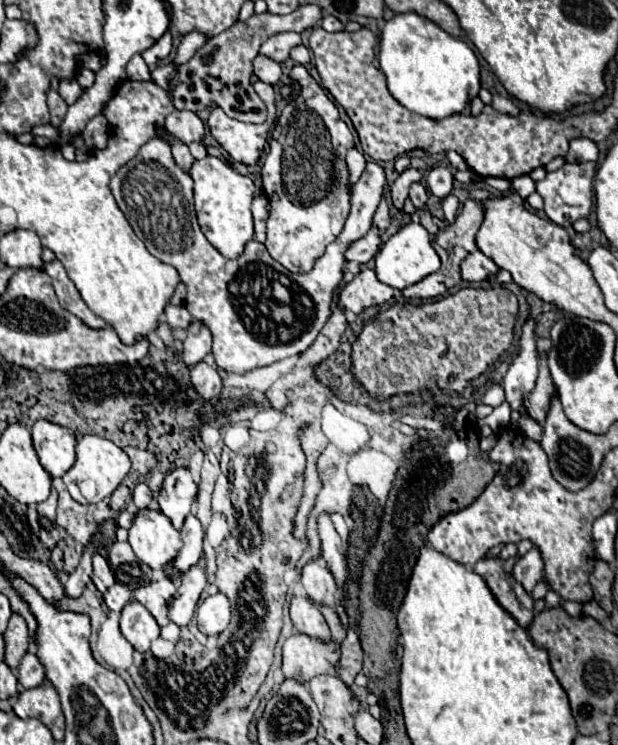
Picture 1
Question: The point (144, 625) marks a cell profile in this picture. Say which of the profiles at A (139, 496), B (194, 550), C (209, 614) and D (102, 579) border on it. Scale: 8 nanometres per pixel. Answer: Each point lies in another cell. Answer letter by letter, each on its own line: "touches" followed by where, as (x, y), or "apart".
A: apart
B: apart
C: apart
D: apart

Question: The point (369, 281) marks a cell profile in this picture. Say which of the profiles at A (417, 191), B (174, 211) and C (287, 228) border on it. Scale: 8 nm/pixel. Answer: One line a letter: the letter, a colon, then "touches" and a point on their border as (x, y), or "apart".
A: apart
B: touches (340, 287)
C: apart

